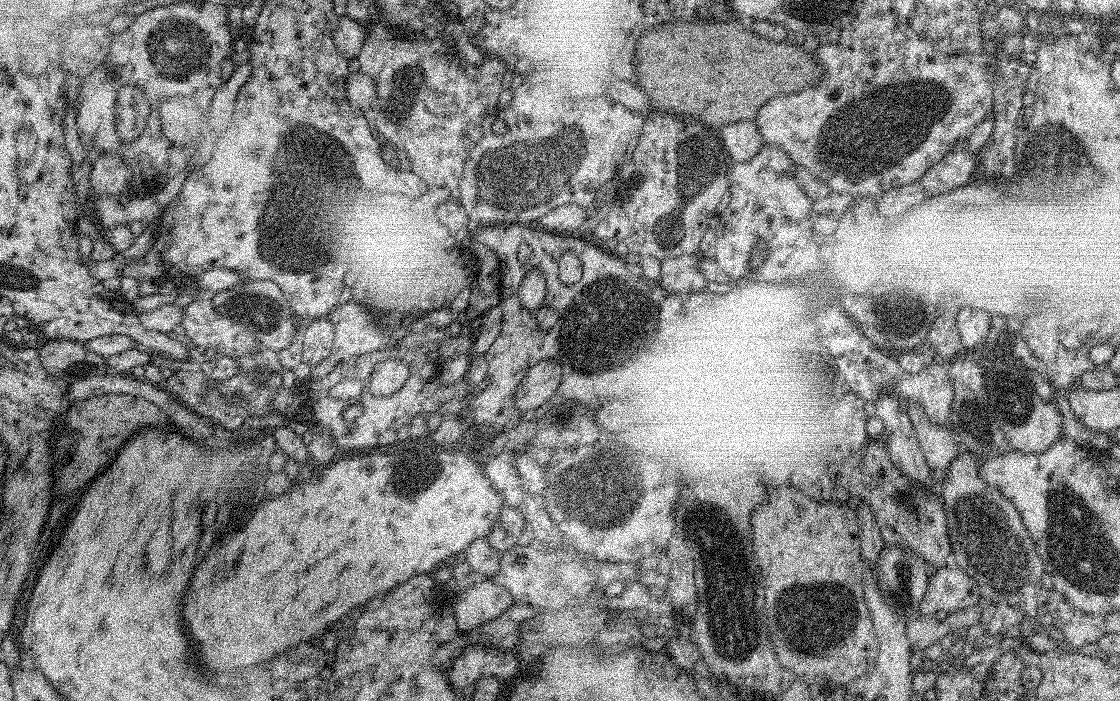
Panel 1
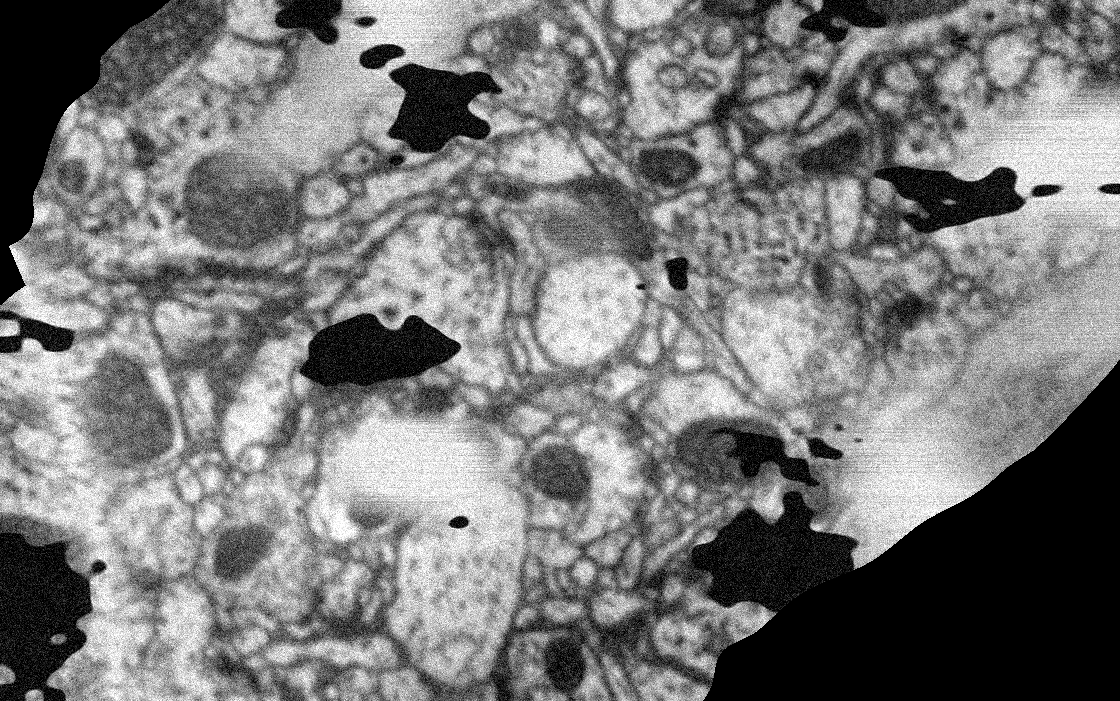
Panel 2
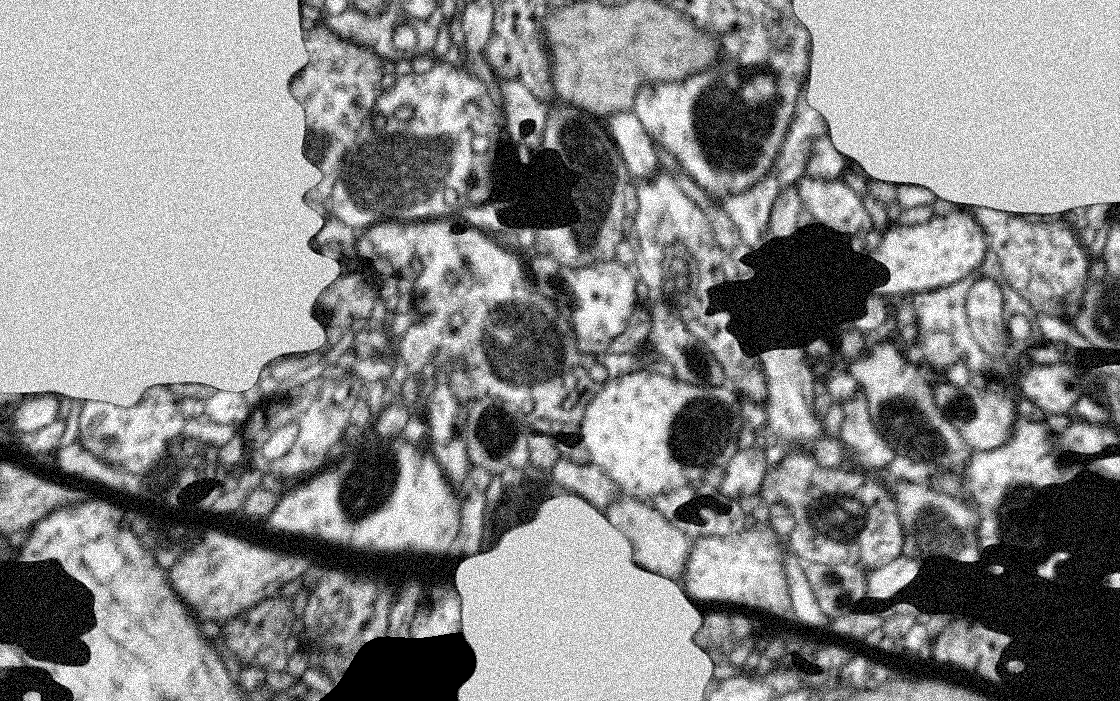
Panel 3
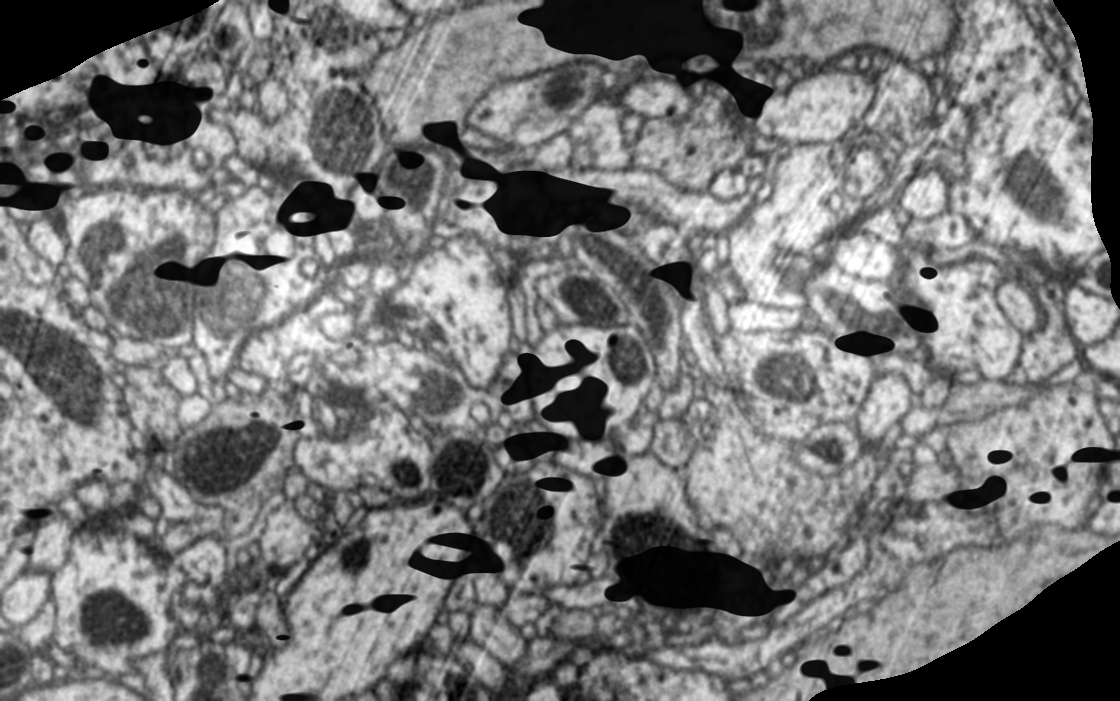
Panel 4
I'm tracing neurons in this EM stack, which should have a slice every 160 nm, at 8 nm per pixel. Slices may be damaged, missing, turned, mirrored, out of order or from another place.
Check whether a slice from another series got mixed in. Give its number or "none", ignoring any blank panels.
none

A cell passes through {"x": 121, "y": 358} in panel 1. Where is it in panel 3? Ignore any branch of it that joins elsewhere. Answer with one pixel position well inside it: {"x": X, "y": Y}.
{"x": 42, "y": 441}

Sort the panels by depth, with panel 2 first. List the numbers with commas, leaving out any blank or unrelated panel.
2, 4, 3, 1

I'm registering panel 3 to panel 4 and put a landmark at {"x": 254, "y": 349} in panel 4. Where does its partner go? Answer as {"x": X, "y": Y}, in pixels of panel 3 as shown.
{"x": 383, "y": 224}

